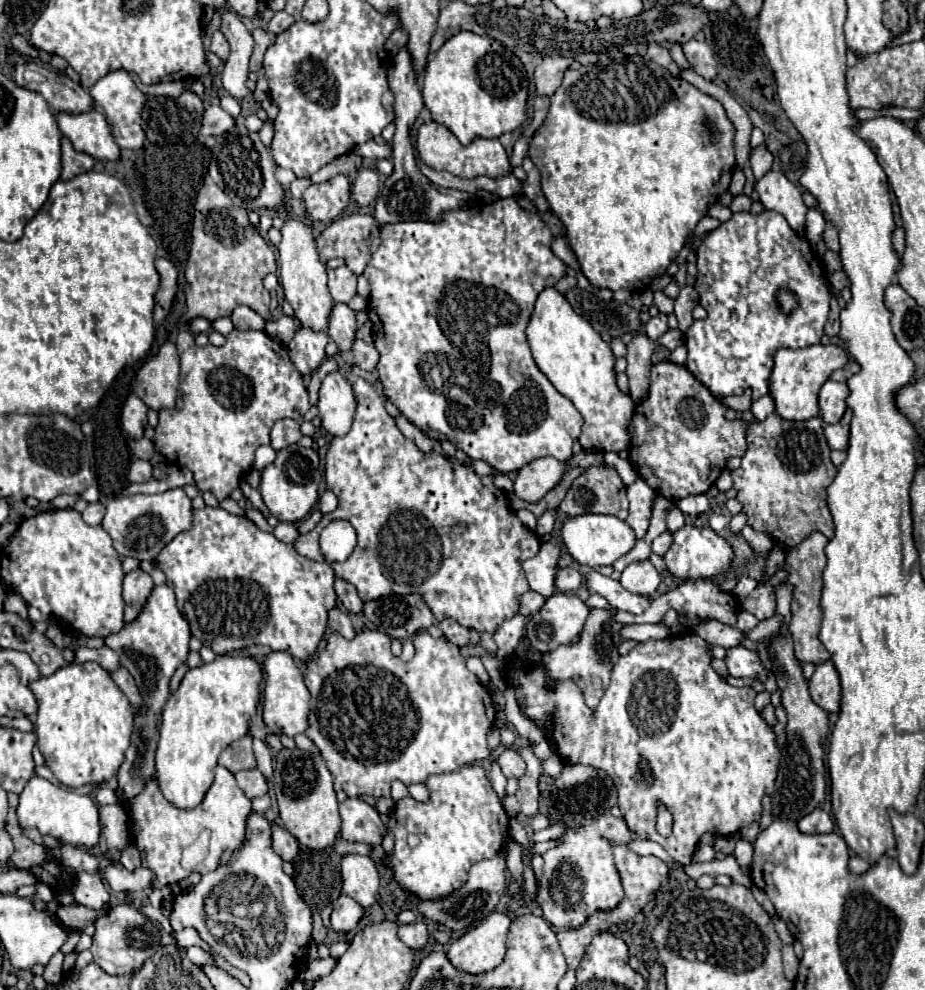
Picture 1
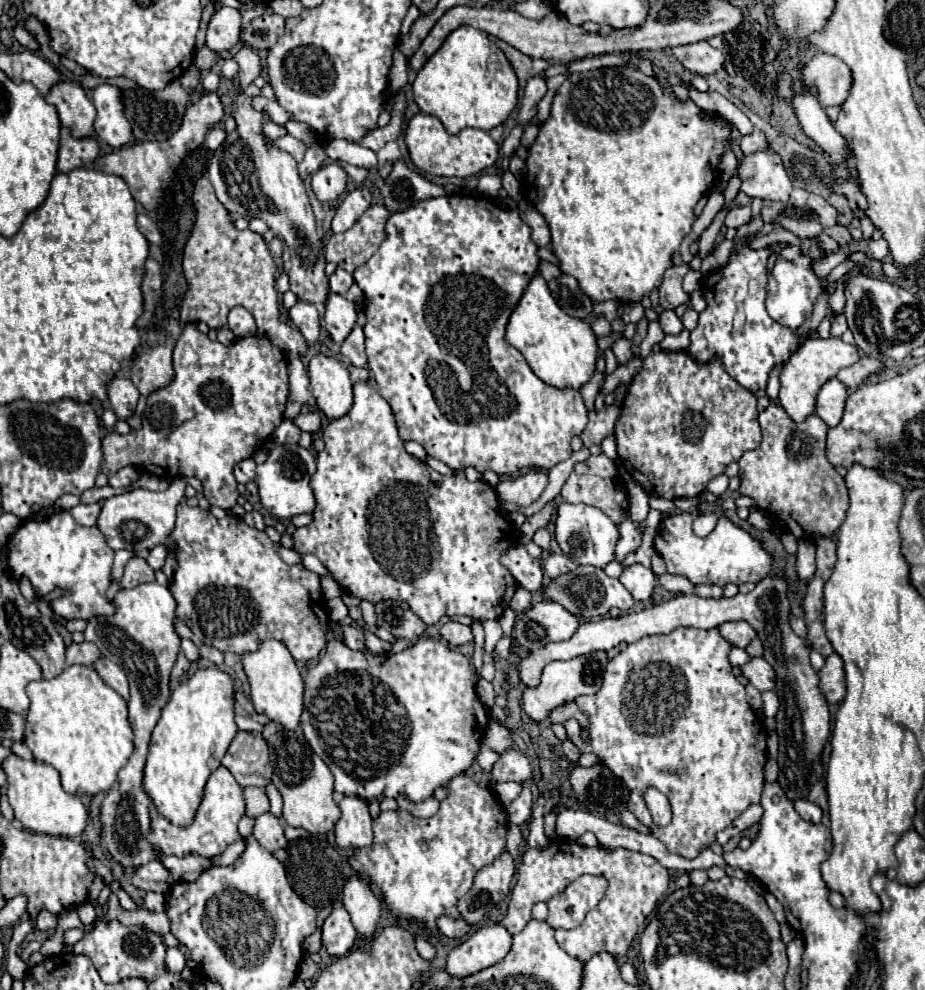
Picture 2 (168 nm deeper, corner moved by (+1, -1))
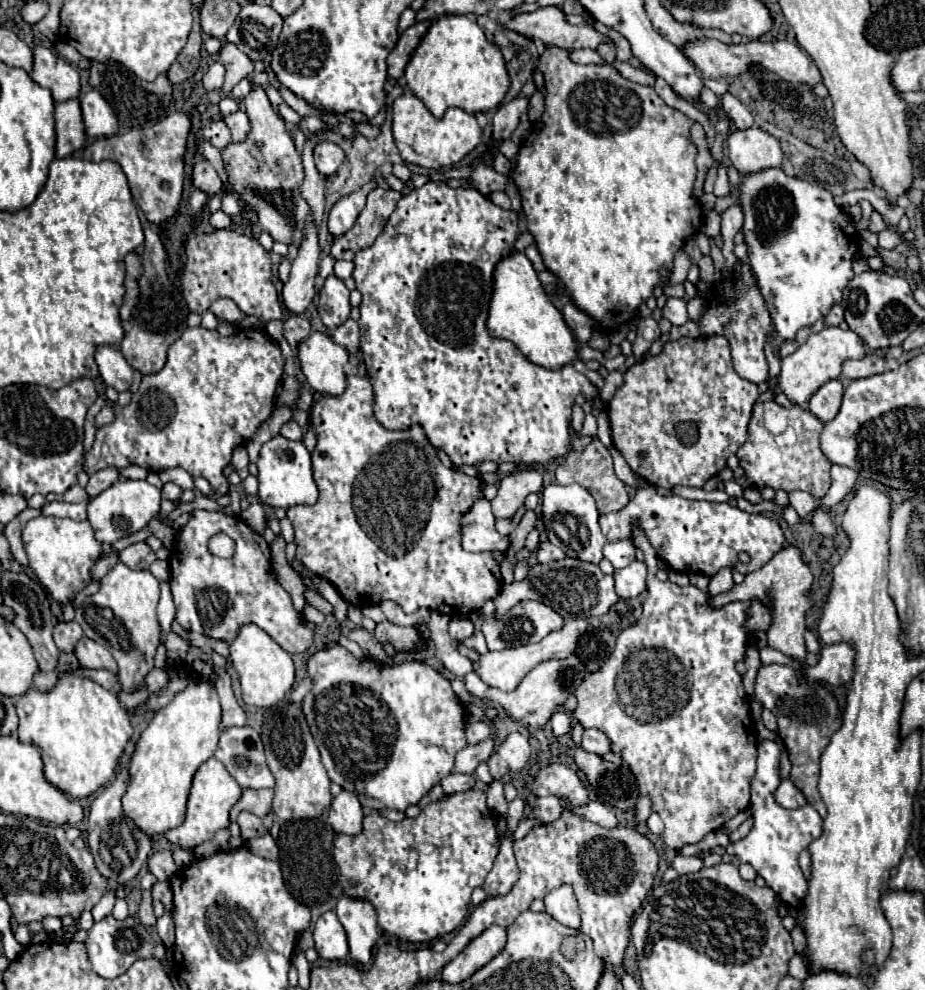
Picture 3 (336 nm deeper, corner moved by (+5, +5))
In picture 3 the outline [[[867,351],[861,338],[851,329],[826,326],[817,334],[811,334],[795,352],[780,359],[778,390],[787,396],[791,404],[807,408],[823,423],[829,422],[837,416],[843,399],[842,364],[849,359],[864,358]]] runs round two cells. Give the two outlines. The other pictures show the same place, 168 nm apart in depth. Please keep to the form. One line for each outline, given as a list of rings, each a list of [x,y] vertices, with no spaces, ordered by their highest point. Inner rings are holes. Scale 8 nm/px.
[[[826,326],[817,334],[811,334],[795,352],[780,359],[778,390],[783,392],[791,404],[807,408],[811,396],[832,379],[840,379],[842,364],[849,359],[864,358],[867,347],[851,329]]]
[[[842,379],[829,380],[811,396],[808,411],[823,423],[833,420],[841,407],[844,387],[845,382]]]

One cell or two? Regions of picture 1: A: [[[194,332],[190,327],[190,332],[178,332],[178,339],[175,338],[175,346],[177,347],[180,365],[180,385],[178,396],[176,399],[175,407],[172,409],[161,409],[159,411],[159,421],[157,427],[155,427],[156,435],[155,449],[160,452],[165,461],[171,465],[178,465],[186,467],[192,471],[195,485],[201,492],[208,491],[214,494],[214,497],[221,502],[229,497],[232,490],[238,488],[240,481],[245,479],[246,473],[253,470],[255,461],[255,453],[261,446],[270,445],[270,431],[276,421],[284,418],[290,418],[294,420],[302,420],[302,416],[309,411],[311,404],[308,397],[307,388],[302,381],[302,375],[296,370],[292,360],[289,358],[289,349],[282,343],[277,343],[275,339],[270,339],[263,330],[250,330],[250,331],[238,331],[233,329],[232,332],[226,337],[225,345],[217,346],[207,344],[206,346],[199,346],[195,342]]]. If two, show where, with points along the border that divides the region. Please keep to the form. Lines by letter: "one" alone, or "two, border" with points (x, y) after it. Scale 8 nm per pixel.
A: one

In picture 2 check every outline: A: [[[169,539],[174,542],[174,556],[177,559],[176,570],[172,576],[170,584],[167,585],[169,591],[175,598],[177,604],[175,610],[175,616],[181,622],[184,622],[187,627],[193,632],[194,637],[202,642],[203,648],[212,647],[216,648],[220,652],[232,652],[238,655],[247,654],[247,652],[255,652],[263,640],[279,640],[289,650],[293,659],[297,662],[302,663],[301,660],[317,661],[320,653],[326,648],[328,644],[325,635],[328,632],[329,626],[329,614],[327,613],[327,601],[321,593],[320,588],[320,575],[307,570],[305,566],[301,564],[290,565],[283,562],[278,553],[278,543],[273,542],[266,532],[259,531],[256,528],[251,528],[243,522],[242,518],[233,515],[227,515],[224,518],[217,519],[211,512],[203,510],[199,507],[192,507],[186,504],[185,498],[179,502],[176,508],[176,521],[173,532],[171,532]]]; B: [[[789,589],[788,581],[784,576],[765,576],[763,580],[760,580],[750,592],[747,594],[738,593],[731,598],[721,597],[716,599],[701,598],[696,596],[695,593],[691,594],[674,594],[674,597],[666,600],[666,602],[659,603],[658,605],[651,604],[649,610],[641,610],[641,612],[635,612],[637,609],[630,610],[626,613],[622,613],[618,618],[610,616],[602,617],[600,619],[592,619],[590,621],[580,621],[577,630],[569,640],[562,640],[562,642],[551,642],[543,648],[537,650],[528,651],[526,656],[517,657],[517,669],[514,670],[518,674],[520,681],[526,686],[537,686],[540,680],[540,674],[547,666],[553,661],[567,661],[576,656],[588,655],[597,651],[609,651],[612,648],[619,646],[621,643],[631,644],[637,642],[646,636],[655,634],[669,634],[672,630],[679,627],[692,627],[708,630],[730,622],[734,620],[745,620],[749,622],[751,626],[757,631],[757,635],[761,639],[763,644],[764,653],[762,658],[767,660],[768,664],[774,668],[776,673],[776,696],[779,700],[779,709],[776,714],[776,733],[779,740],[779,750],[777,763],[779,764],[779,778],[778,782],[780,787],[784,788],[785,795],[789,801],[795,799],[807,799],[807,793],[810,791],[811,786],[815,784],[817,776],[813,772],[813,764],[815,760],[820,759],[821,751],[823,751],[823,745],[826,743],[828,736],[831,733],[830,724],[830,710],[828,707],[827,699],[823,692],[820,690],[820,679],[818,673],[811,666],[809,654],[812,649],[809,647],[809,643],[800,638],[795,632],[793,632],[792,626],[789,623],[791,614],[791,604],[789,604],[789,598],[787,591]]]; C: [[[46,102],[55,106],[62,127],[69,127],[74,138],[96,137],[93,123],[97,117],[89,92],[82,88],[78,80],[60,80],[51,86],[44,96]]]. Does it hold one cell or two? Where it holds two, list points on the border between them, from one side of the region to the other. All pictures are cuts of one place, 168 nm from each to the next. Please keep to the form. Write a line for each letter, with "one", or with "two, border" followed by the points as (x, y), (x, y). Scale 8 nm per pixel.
A: one
B: one
C: one

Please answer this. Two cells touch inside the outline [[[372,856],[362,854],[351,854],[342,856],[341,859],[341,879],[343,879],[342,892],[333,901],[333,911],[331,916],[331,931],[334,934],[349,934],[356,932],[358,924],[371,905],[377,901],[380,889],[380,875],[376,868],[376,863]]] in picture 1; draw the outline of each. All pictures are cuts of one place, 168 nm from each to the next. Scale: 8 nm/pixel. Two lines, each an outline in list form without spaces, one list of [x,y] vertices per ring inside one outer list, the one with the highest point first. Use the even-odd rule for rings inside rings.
[[[351,854],[342,856],[341,894],[353,897],[360,906],[368,910],[377,901],[380,889],[380,875],[372,856]]]
[[[345,894],[339,895],[333,901],[331,916],[331,931],[334,934],[349,934],[356,932],[358,924],[365,915],[365,909],[353,897]]]

